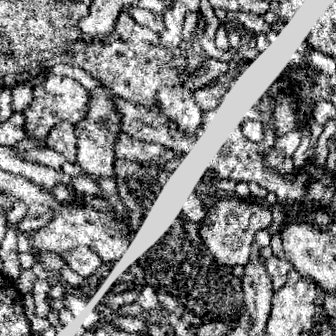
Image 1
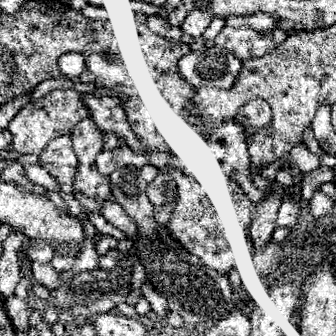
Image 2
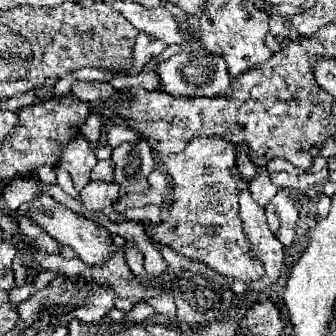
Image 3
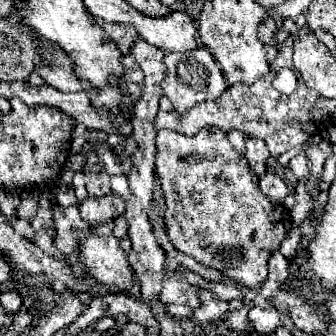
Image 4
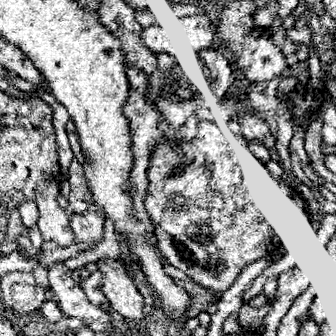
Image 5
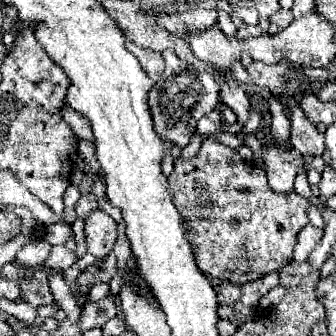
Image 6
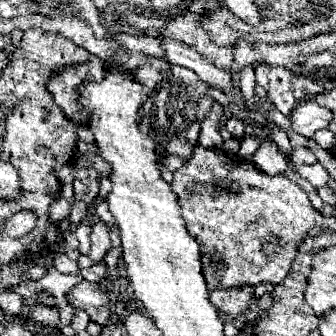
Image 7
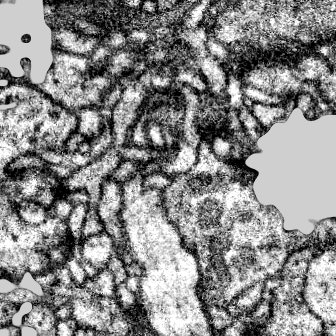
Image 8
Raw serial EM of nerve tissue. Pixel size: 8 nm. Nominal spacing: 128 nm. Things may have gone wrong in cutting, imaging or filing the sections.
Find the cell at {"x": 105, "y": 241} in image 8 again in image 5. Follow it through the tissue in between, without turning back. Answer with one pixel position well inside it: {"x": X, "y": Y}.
{"x": 89, "y": 229}

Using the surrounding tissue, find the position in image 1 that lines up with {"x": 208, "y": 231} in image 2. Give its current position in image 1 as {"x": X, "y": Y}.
{"x": 221, "y": 236}

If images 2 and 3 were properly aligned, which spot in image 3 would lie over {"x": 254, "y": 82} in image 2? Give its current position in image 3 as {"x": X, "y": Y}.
{"x": 241, "y": 88}

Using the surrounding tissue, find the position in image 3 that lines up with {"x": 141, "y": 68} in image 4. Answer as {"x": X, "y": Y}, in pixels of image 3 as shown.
{"x": 141, "y": 68}

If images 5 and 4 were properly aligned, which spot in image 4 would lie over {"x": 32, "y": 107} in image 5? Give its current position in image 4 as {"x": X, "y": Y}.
{"x": 42, "y": 102}

